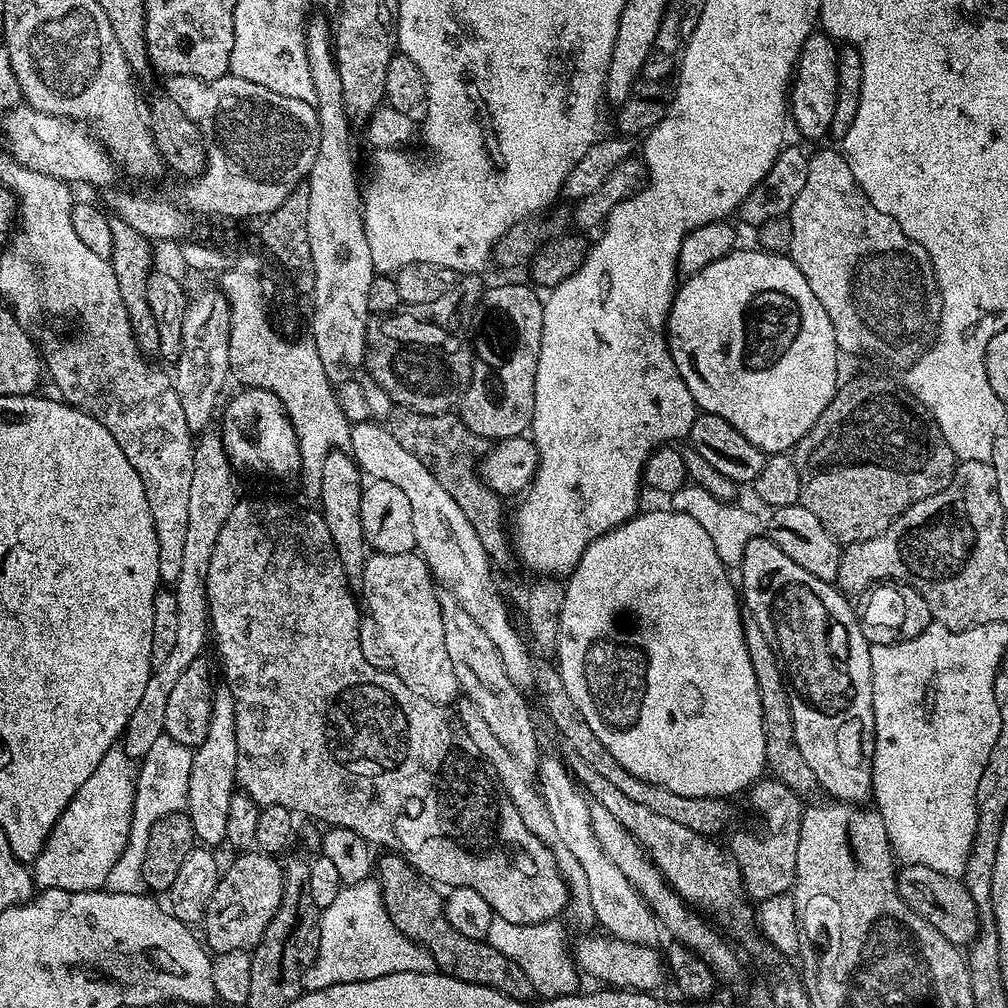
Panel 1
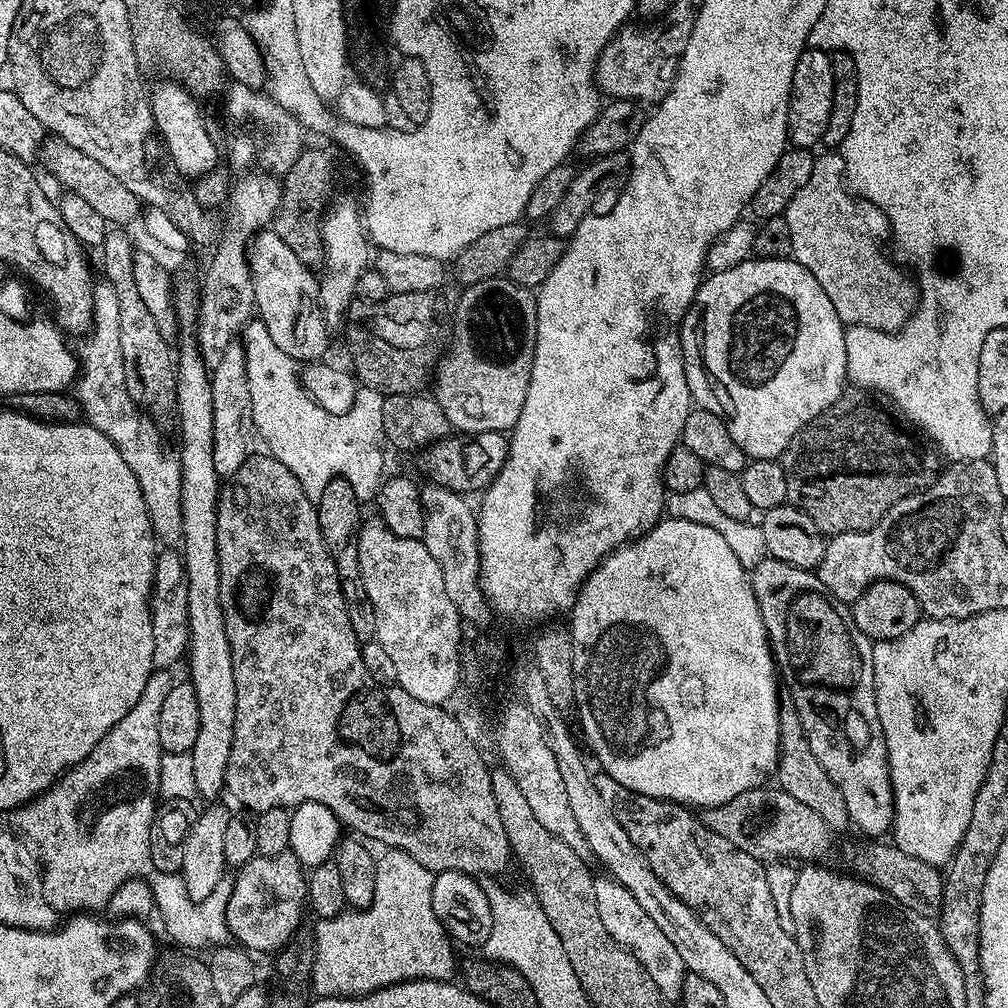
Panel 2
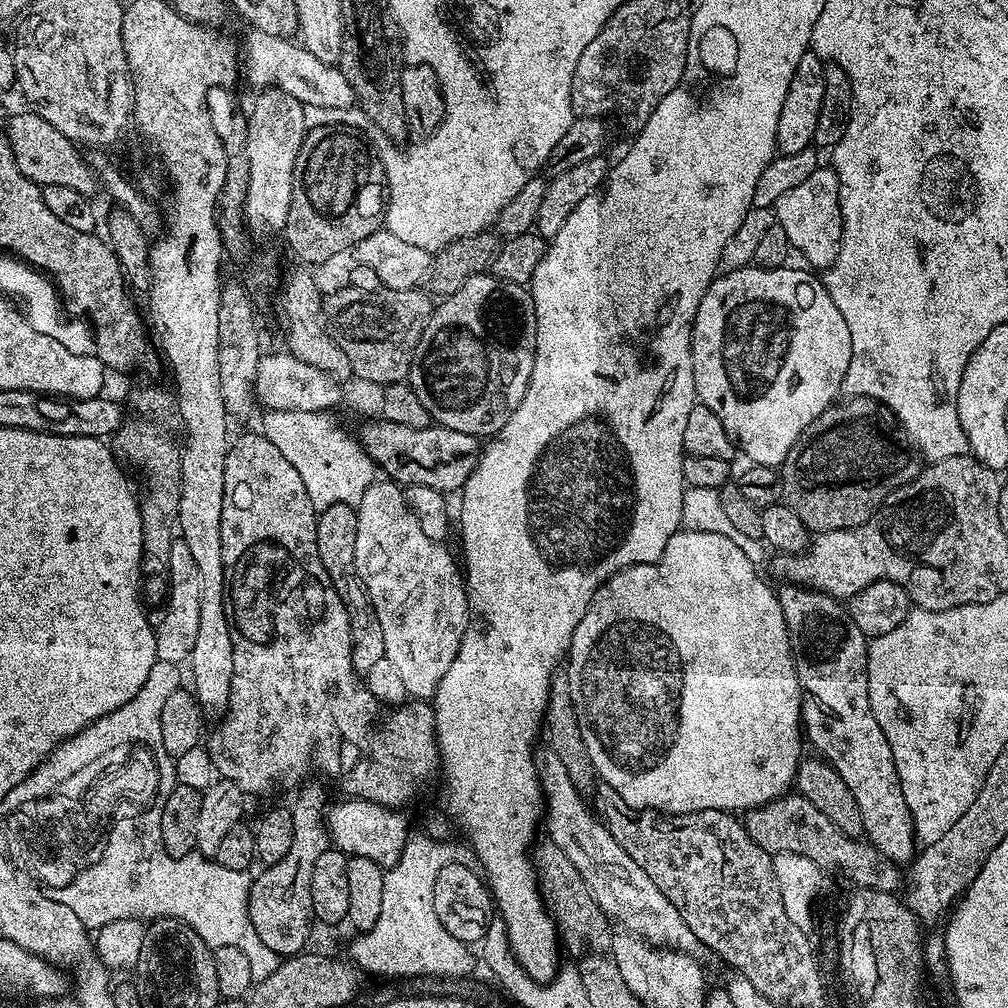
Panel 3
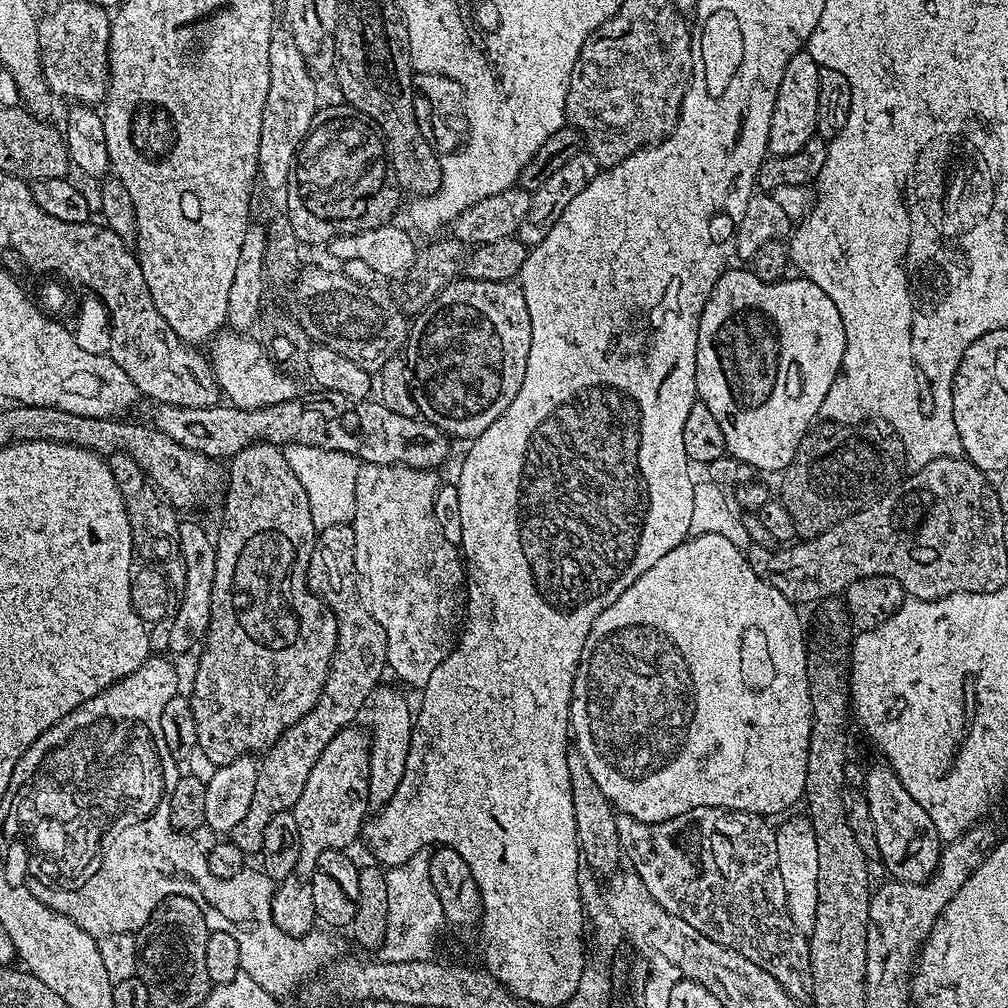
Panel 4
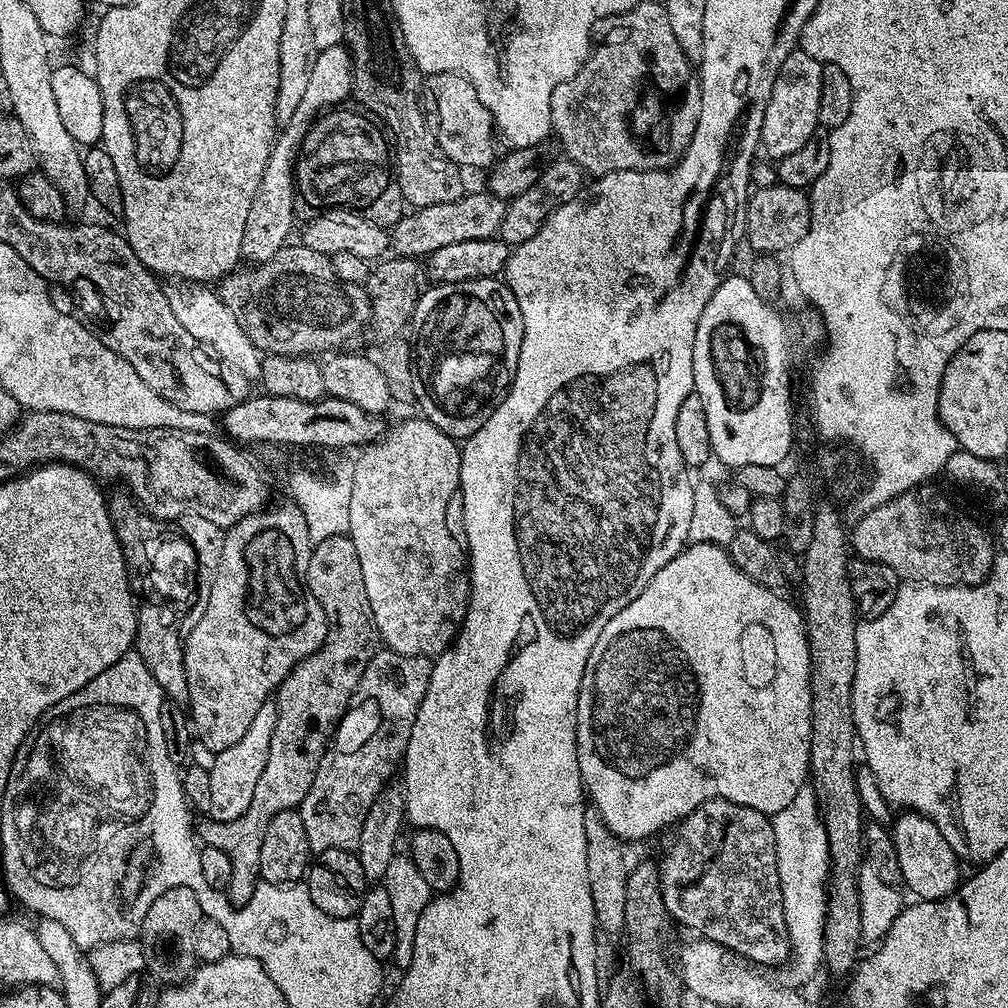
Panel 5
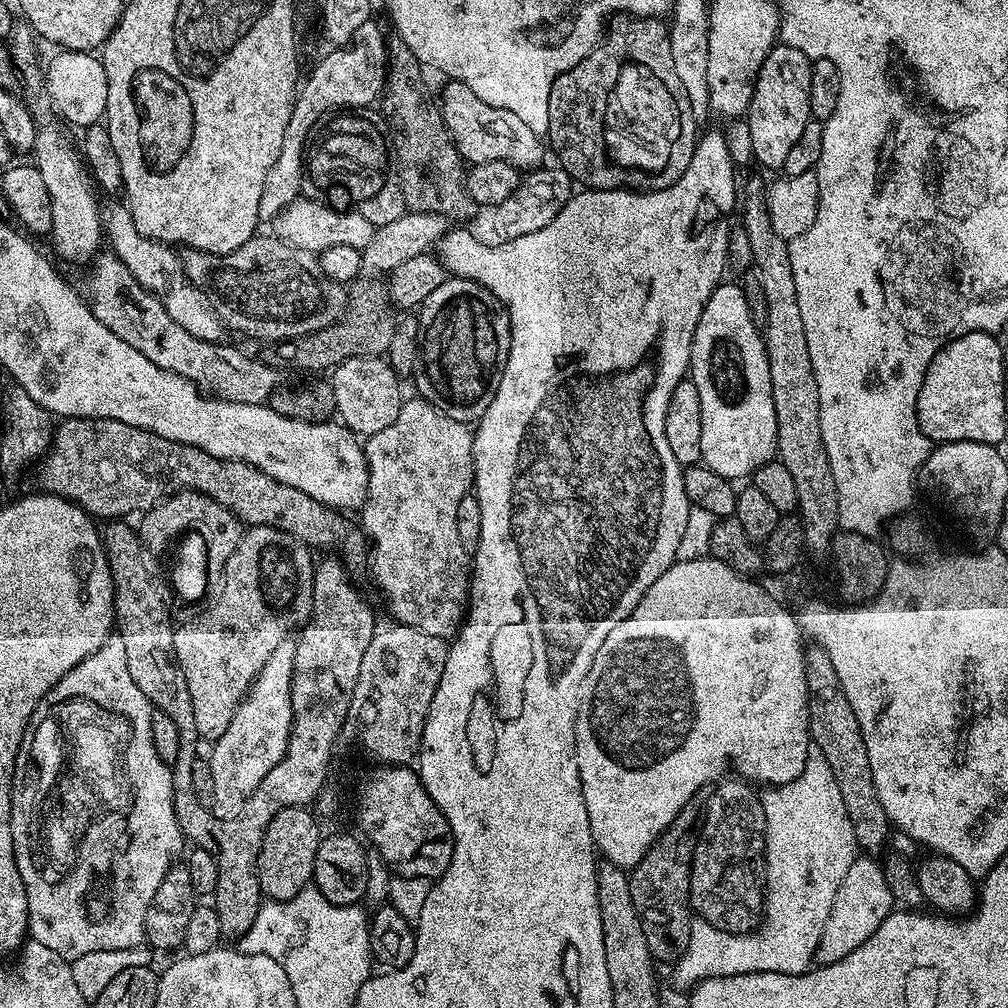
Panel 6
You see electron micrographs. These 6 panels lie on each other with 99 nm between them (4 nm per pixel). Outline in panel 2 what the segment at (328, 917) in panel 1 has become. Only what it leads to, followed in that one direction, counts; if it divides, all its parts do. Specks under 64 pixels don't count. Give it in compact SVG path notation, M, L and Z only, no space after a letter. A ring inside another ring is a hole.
M390 848L379 853L376 862L376 877L374 878L374 896L368 908L359 910L345 910L338 916L332 916L328 920L317 919L314 924L316 933L316 957L314 958L314 966L312 967L312 978L310 988L317 997L326 996L369 996L371 992L382 990L391 984L401 984L407 980L447 980L451 981L452 976L457 975L458 960L456 964L454 941L448 932L442 926L442 922L438 922L438 918L434 914L434 882L436 877L430 870L426 870L426 866L422 866L422 862L412 858L410 854L406 854L400 848Z

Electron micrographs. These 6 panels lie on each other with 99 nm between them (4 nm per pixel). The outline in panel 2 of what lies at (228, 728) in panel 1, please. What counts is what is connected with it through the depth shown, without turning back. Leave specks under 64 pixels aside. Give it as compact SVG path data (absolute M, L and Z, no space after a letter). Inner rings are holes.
M189 342L181 352L178 352L178 371L176 373L176 411L175 415L180 416L180 469L182 470L182 534L180 540L182 555L184 557L184 569L186 570L186 610L188 611L188 652L186 655L186 665L188 664L187 679L194 686L194 694L198 697L198 739L194 741L192 747L192 761L194 762L194 786L196 796L204 799L204 802L212 802L217 799L219 792L225 791L224 779L226 778L226 762L230 760L230 746L234 742L234 714L238 706L238 694L234 690L234 658L230 654L230 638L226 638L226 618L222 614L222 594L220 593L220 563L218 562L218 514L216 507L220 505L222 495L222 478L218 470L214 470L214 406L212 405L212 382L210 379L209 365L204 363L200 349L195 343Z

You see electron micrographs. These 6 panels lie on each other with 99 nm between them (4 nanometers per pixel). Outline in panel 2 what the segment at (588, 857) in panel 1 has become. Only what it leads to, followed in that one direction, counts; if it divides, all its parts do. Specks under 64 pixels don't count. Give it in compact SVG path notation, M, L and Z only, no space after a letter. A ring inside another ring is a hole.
M607 874L597 875L594 879L594 902L598 902L598 914L602 917L602 926L610 933L610 938L618 942L627 952L634 954L638 962L654 978L654 986L658 986L661 997L665 1001L679 1001L682 982L686 975L686 969L682 958L678 955L678 950L674 950L674 945L662 934L662 929L651 920L650 914L642 910L638 898L626 890L617 880L612 879Z

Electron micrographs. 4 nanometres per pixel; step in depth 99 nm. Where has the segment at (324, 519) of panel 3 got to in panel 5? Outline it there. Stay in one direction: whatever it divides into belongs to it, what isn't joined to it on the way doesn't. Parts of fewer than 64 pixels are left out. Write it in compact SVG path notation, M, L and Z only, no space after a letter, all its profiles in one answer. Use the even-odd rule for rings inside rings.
M345 534L326 538L326 542L315 545L308 563L308 589L318 598L322 610L328 619L328 633L324 645L317 652L310 654L285 680L274 696L278 713L274 726L274 738L270 738L270 754L266 758L266 766L258 777L258 786L254 786L254 798L250 798L250 806L246 806L246 814L234 818L230 822L218 822L211 818L198 828L198 836L207 847L222 850L226 858L230 858L230 882L227 886L229 900L239 906L250 902L256 885L260 880L260 859L262 858L262 838L266 838L266 826L270 826L270 818L279 812L290 812L299 809L300 803L310 794L310 782L314 782L314 774L322 762L322 754L332 743L336 728L344 717L344 712L352 702L354 690L358 690L358 682L362 682L362 674L370 662L370 658L378 650L378 633L376 623L370 610L370 598L366 598L366 582L362 582L362 566L358 562L358 550L354 550L351 536Z

